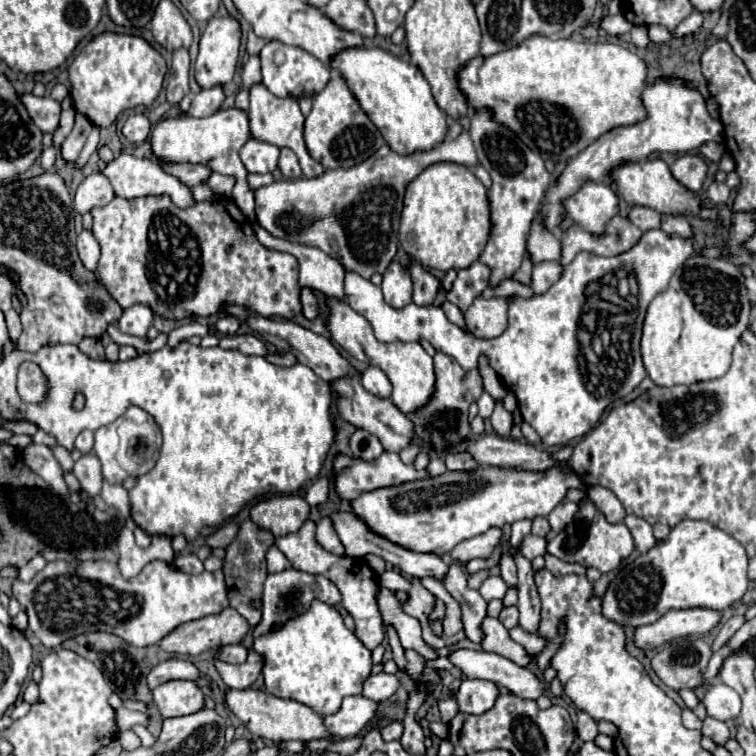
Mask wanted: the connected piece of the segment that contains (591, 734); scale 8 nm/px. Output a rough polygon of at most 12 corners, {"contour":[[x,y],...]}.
{"contour":[[577,714],[577,736],[595,740],[599,730],[591,716]]}

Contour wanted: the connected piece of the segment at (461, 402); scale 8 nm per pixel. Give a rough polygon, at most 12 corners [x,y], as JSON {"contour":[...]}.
{"contour":[[437,352],[437,392],[411,414],[417,440],[405,464],[431,444],[443,450],[469,436],[469,404],[483,394],[479,370]]}

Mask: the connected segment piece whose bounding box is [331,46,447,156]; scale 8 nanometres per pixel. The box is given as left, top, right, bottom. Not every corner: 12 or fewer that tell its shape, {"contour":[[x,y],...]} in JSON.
{"contour":[[381,48],[331,62],[395,154],[431,150],[447,116],[415,64]]}

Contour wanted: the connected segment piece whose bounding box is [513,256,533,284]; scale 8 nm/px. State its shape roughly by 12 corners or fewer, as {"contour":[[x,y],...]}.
{"contour":[[525,256],[521,268],[513,274],[515,280],[529,284],[531,282],[531,264]]}

